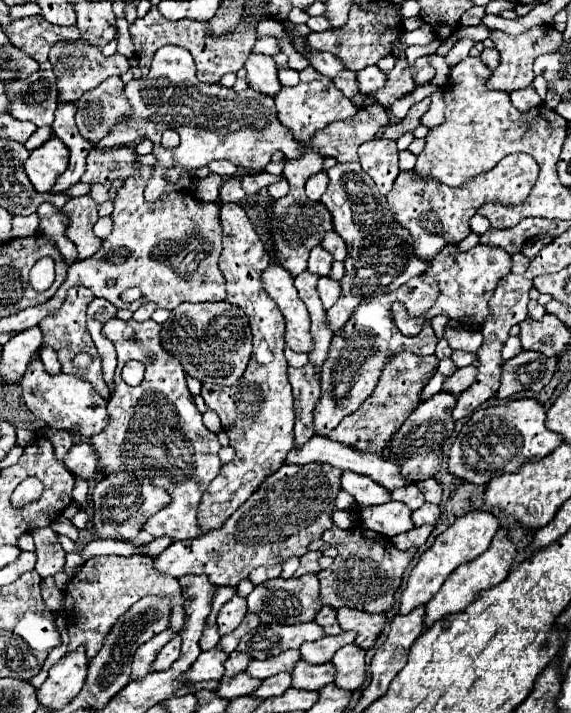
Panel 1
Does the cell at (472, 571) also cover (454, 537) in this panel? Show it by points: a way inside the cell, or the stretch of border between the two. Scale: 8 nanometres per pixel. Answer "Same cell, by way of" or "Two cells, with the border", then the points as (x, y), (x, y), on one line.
Two cells, with the border (446, 581), (450, 574), (459, 566), (465, 565), (467, 562), (472, 562), (475, 558), (481, 557), (490, 548), (490, 545)

